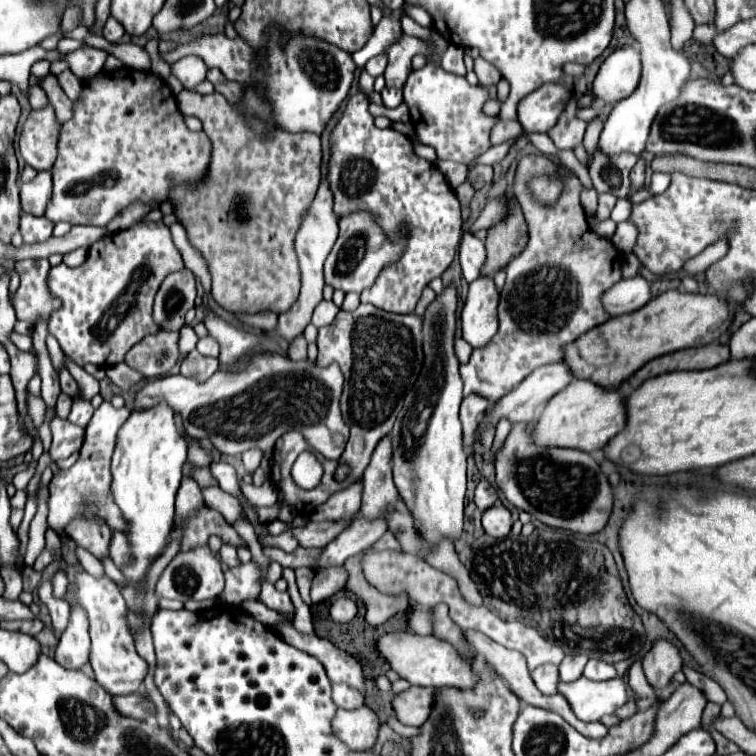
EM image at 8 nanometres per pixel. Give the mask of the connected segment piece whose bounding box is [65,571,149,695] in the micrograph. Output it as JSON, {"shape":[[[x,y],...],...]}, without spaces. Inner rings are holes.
{"shape":[[[89,573],[77,575],[73,587],[65,595],[71,603],[81,603],[89,617],[89,635],[91,635],[91,653],[89,663],[95,673],[95,681],[103,685],[113,695],[129,695],[141,689],[141,683],[149,671],[149,665],[143,657],[137,655],[133,645],[133,635],[125,619],[125,599],[119,593],[119,587],[109,579],[95,579]]]}

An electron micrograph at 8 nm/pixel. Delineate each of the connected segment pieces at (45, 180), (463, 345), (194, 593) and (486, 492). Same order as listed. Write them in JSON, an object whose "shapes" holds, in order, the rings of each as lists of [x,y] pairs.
{"shapes":[[[[37,171],[37,177],[25,185],[21,185],[21,209],[23,213],[43,215],[51,201],[53,185],[51,171]]],[[[461,337],[455,339],[455,353],[457,353],[457,357],[459,357],[461,363],[467,363],[469,361],[471,351],[473,351],[473,347],[465,339],[461,339]]],[[[207,545],[179,553],[177,557],[173,557],[173,561],[167,565],[167,569],[163,571],[163,575],[157,581],[155,593],[157,597],[165,597],[165,599],[179,599],[179,601],[187,601],[187,599],[215,599],[221,595],[225,587],[225,579],[223,579],[223,571],[221,571],[221,563],[219,559],[209,551]]],[[[481,479],[477,489],[475,489],[475,505],[485,511],[491,505],[495,505],[495,501],[499,499],[499,493],[495,491],[495,487],[491,487],[491,483],[487,479]]]]}

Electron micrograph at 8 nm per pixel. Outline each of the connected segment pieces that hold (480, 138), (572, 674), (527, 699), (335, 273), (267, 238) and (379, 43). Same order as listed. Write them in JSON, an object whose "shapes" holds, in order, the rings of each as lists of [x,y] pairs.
{"shapes":[[[[427,63],[423,69],[409,73],[403,87],[403,97],[411,113],[411,123],[417,131],[417,139],[435,147],[439,159],[467,165],[471,159],[479,157],[491,147],[489,131],[495,125],[495,119],[489,119],[481,111],[483,103],[489,99],[485,87],[471,87],[465,77],[447,73],[441,65]]],[[[567,655],[559,665],[561,681],[575,681],[583,675],[583,667],[587,663],[585,655]]],[[[467,631],[465,637],[467,637],[469,645],[471,645],[475,651],[479,651],[479,655],[485,657],[485,659],[497,669],[497,673],[509,683],[509,687],[517,693],[517,697],[519,697],[523,703],[529,703],[529,705],[543,707],[543,709],[549,709],[549,711],[553,711],[553,713],[559,713],[567,723],[571,723],[571,725],[573,725],[581,735],[585,735],[585,737],[595,737],[595,739],[597,739],[597,737],[605,735],[607,727],[605,727],[603,723],[599,723],[599,721],[597,721],[597,723],[585,723],[585,721],[577,719],[577,717],[573,715],[569,703],[565,703],[565,697],[563,697],[563,695],[559,695],[559,693],[557,693],[557,695],[543,695],[543,693],[535,687],[535,683],[533,683],[533,679],[531,679],[531,675],[529,675],[529,669],[527,669],[527,665],[525,665],[525,657],[523,657],[519,651],[509,651],[509,649],[505,649],[505,647],[493,643],[489,637],[485,637],[483,633],[477,633],[477,631]]],[[[353,211],[351,215],[339,219],[339,227],[339,239],[325,259],[325,283],[333,289],[361,293],[375,283],[375,279],[387,265],[397,263],[397,259],[407,249],[407,227],[403,225],[399,229],[399,235],[391,239],[389,235],[385,235],[377,219],[373,219],[371,211]]],[[[247,87],[245,103],[239,107],[231,107],[219,93],[201,95],[189,89],[183,89],[177,95],[177,105],[183,115],[195,115],[203,123],[203,131],[213,143],[213,157],[205,183],[199,189],[175,187],[169,201],[175,205],[175,213],[181,225],[187,229],[189,241],[203,253],[209,263],[213,275],[211,295],[215,303],[233,313],[285,313],[295,303],[301,287],[301,273],[293,239],[301,223],[301,215],[309,207],[319,187],[323,157],[319,143],[321,139],[313,133],[291,135],[277,129],[275,139],[259,141],[257,135],[253,135],[253,131],[245,125],[245,117],[241,115],[241,111],[245,107],[247,113],[257,117],[269,117],[271,111],[253,87]]],[[[401,9],[393,11],[391,15],[383,15],[379,25],[375,27],[375,33],[367,41],[367,45],[363,49],[359,49],[357,53],[353,53],[353,59],[355,59],[357,67],[363,67],[371,57],[377,57],[377,55],[385,53],[391,45],[395,45],[401,39],[401,35],[403,35],[401,17],[405,17],[405,15],[407,13],[401,11]]]]}

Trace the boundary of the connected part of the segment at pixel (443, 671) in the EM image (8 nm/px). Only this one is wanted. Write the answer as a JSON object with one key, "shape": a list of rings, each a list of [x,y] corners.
{"shape":[[[395,631],[395,633],[385,633],[377,639],[377,651],[387,659],[391,669],[407,679],[411,685],[421,685],[421,687],[461,687],[469,689],[477,681],[477,677],[469,669],[469,661],[461,659],[457,651],[453,651],[451,643],[445,643],[433,635],[415,635],[407,631]]]}

